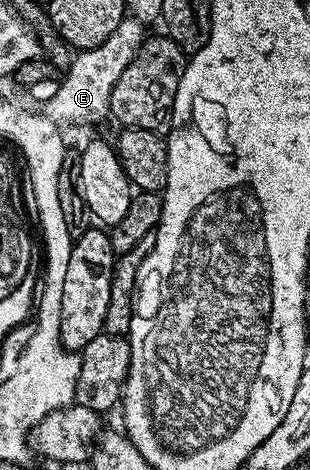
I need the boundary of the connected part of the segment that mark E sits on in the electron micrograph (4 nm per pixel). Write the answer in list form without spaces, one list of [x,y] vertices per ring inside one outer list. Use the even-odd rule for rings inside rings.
[[[128,16],[110,34],[106,42],[90,49],[79,51],[70,61],[64,80],[44,104],[40,106],[41,115],[57,124],[94,124],[109,115],[110,94],[122,76],[122,71],[133,61],[134,54],[146,38],[145,25],[136,17]]]

